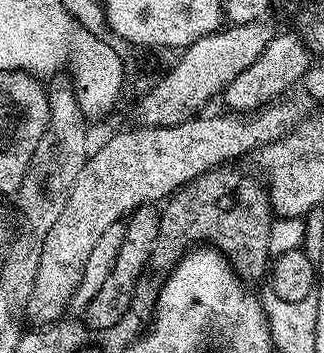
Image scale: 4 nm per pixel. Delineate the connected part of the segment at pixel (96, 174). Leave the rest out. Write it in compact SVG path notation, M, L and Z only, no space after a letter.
M272 103L251 113L223 111L221 115L196 115L169 127L138 127L113 134L96 153L94 150L88 156L81 175L77 175L77 183L69 191L65 209L45 235L33 291L25 306L26 316L31 316L35 323L50 323L68 312L89 251L97 247L97 239L113 223L123 221L140 205L162 202L208 170L284 136L291 117L279 104Z

